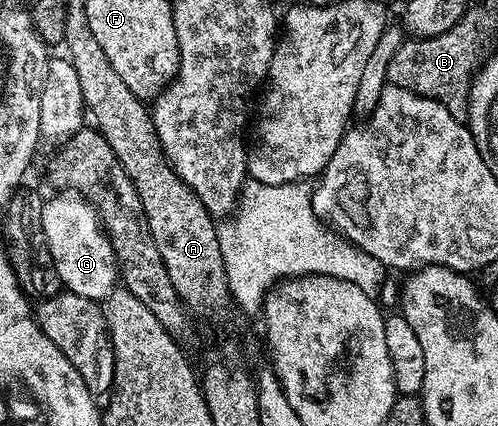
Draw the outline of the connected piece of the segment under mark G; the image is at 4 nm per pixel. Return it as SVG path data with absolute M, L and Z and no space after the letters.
M71 190L52 195L41 208L39 229L57 268L57 276L70 293L102 303L117 288L120 276L113 244L103 229L101 215L91 203Z

